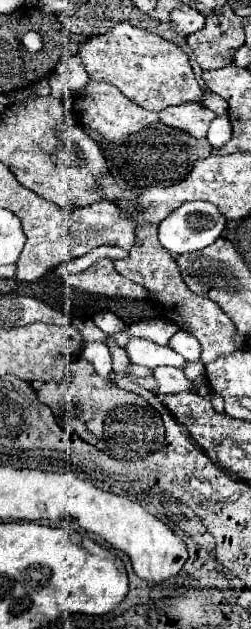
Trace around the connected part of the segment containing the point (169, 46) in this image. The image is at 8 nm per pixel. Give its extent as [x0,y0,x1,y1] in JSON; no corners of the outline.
[76,22,204,112]

